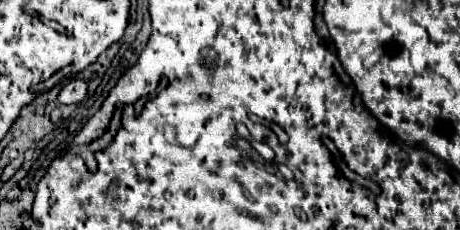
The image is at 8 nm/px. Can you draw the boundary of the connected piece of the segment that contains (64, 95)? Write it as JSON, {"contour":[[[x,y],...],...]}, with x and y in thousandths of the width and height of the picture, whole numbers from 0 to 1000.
{"contour":[[[161,339],[161,348],[152,348],[152,357],[130,391],[126,435],[130,435],[135,452],[170,452],[170,443],[183,435],[187,391],[191,391],[191,365],[187,365],[183,348],[174,348],[174,339]]]}

